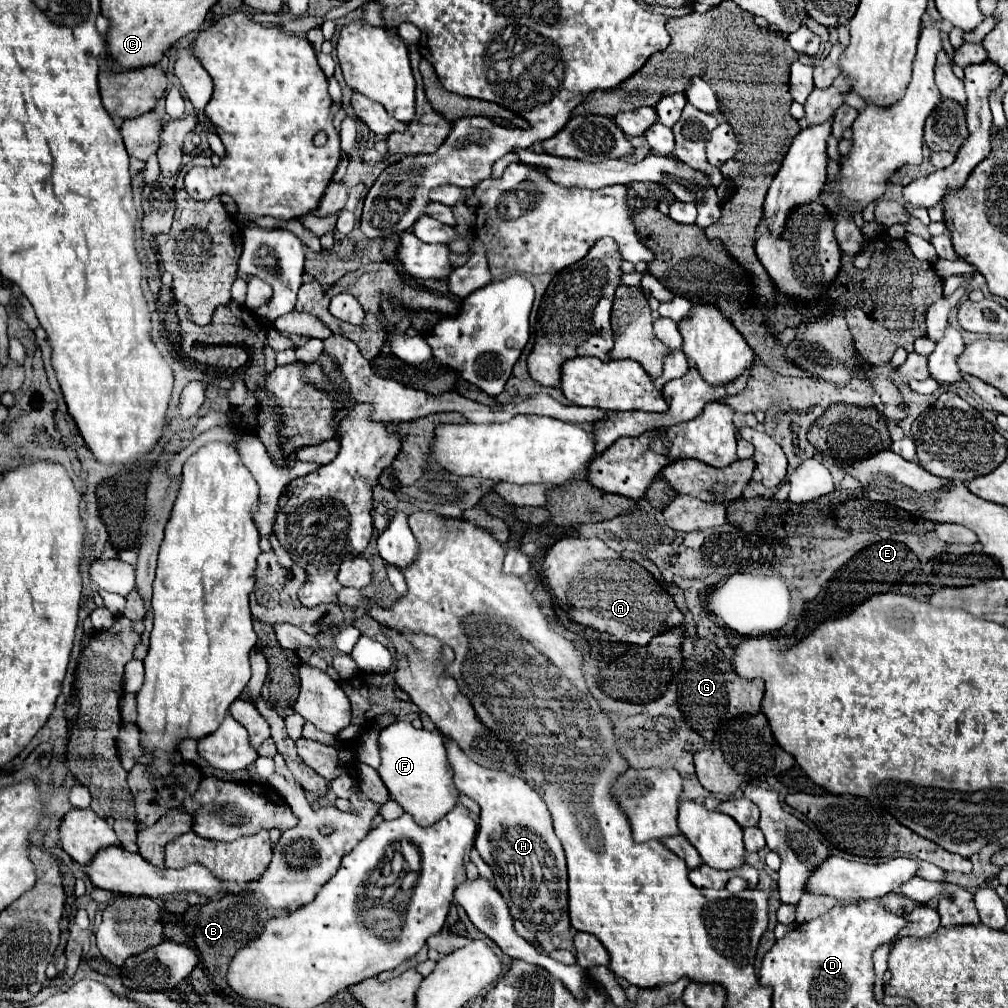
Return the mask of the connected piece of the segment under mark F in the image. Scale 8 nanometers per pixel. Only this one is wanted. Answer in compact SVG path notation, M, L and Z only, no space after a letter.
M410 721L388 725L380 733L380 757L382 763L378 775L384 781L390 799L396 801L404 809L404 813L412 815L418 825L434 825L458 805L460 791L454 787L444 737L438 731L430 733L426 729L414 729Z

